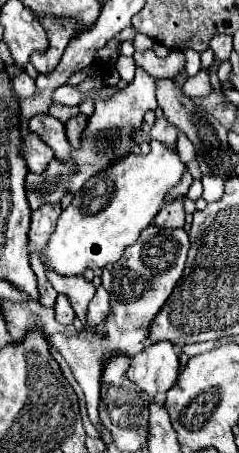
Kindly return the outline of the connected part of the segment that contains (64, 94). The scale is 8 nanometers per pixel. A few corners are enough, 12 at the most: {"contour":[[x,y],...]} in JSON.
{"contour":[[60,86],[52,94],[54,102],[76,106],[92,94],[80,94],[74,86]]}

